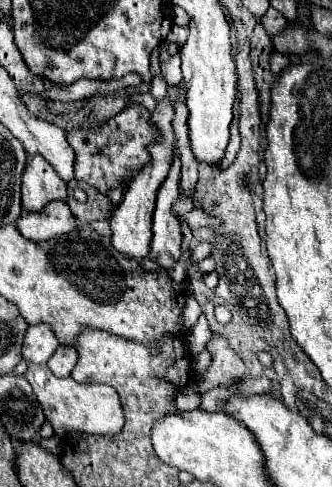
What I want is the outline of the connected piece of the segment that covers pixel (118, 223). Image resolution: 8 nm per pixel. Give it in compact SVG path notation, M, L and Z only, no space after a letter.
M168 98L160 100L154 114L152 114L152 122L158 126L162 140L158 144L150 146L150 156L152 162L126 186L124 198L118 204L118 208L114 210L112 218L110 218L110 228L112 228L112 246L124 254L126 258L132 258L134 262L142 264L148 254L150 254L150 242L152 242L152 212L154 212L154 204L156 204L156 192L160 188L160 182L166 178L168 168L170 168L170 158L172 158L172 138L174 138L174 130L172 130L172 118L174 118L174 110L168 104Z

